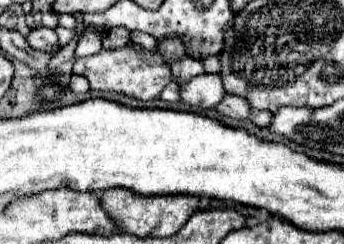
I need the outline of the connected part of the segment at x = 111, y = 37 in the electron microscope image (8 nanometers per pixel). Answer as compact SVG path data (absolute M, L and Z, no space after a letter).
M123 27L109 30L103 39L102 46L105 49L116 49L125 46L130 41L130 32Z

